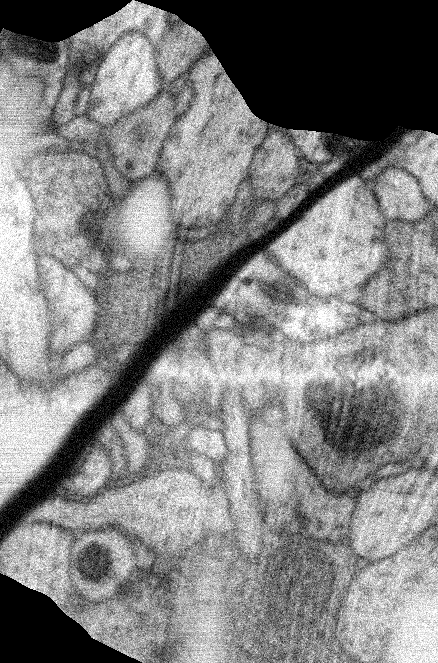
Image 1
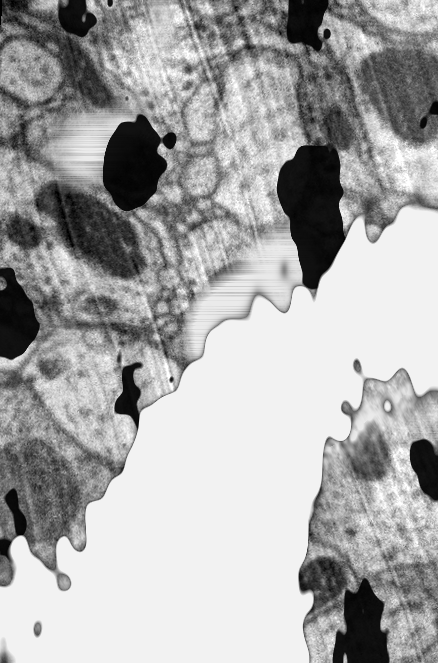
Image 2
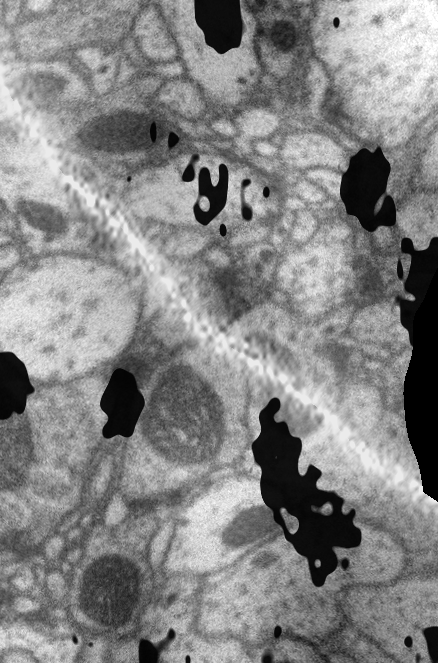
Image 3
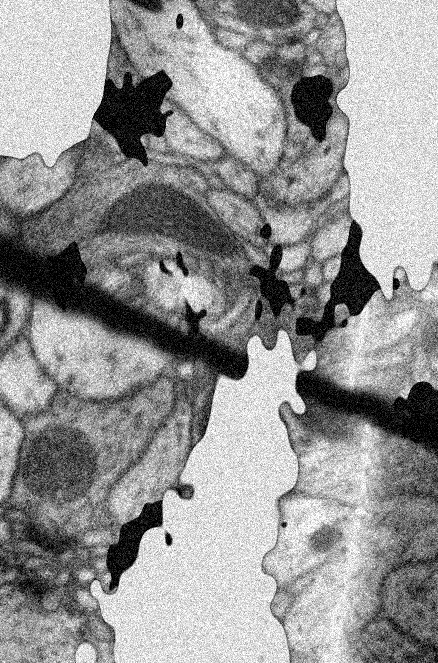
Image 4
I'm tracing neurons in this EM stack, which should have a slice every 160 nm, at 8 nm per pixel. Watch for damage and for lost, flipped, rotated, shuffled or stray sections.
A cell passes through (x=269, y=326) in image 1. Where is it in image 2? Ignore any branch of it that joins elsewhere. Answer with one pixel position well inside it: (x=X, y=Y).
(x=74, y=242)

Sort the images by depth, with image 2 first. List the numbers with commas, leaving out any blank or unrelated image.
2, 3, 4, 1

